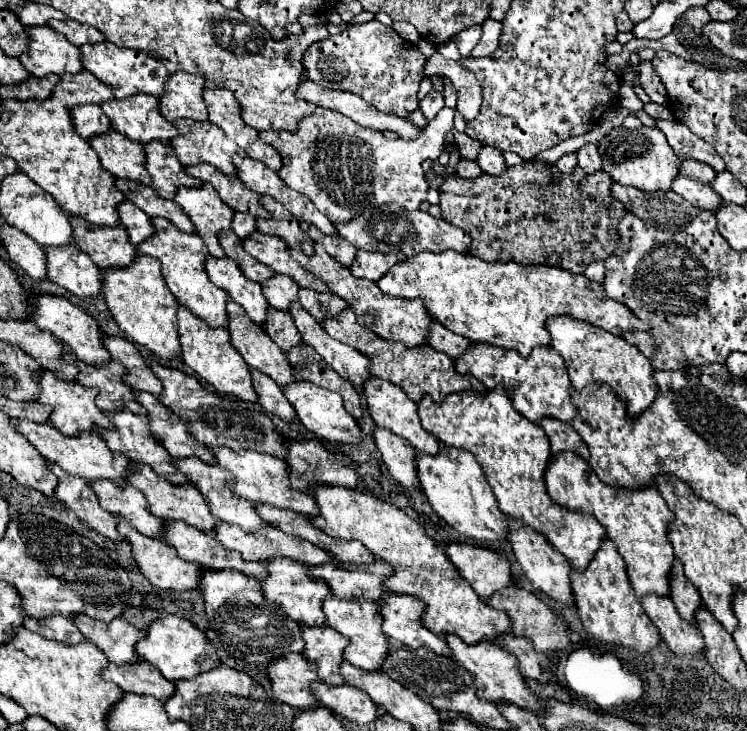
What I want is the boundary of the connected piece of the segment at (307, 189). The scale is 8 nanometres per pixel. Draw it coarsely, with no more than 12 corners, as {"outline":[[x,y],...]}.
{"outline":[[318,107],[262,131],[278,175],[332,223],[384,203],[420,209],[420,165],[454,127],[444,107],[412,143]]}

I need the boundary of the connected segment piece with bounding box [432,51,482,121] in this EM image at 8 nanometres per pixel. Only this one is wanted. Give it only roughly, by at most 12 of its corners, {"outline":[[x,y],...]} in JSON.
{"outline":[[438,51],[432,73],[448,75],[457,91],[456,109],[466,121],[480,115],[476,77]]}

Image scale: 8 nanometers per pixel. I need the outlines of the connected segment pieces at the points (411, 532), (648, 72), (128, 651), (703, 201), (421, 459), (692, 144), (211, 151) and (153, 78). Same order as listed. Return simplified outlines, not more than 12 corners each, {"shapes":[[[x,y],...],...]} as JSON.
{"shapes":[[[310,487],[334,539],[392,567],[384,587],[466,643],[510,631],[402,509],[368,491]],[[640,61],[640,85],[654,103],[668,105],[668,95],[650,61]],[[72,615],[86,641],[110,663],[138,661],[144,631],[116,617],[110,623]],[[676,177],[672,191],[716,215],[724,199],[706,183]],[[472,453],[416,455],[424,495],[452,529],[508,543],[508,517]],[[658,119],[682,159],[726,171],[720,155],[678,119]],[[178,119],[170,143],[184,165],[210,163],[238,175],[240,147],[208,121]],[[110,41],[82,45],[84,69],[116,99],[162,97],[160,59]]]}

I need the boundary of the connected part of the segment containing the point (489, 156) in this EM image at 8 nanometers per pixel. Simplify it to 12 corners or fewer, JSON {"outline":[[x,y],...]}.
{"outline":[[484,145],[478,153],[484,173],[508,171],[500,149]]}

